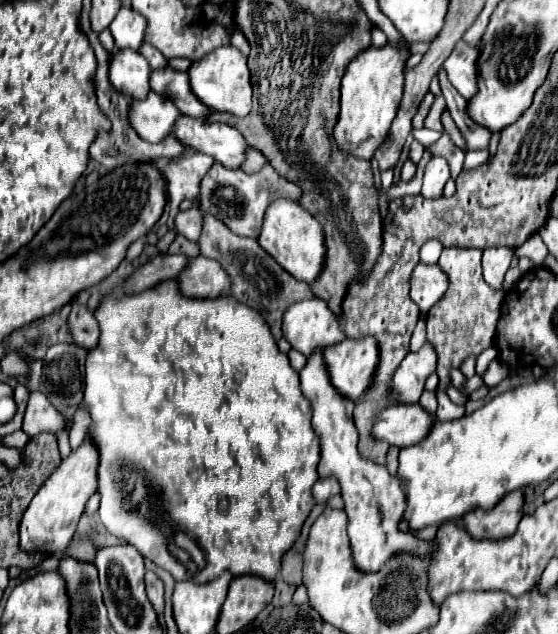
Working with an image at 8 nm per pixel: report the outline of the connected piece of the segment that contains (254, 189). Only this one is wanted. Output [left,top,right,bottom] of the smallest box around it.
[200,161,302,239]

